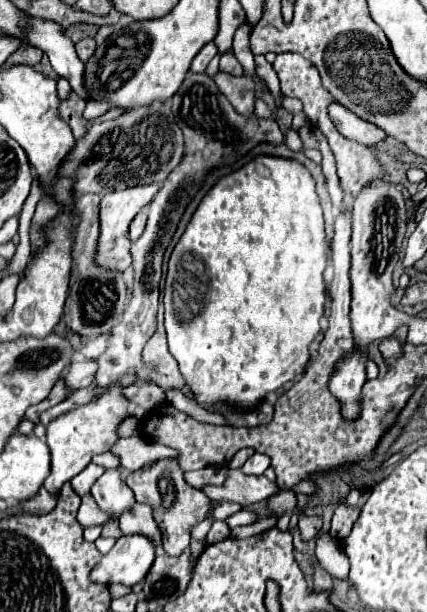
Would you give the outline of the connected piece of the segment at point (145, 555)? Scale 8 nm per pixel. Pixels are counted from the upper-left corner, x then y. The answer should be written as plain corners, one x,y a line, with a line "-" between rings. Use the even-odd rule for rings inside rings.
145,535
119,537
113,549
101,559
101,563
91,573
91,579
97,583
113,585
123,583
133,587
145,579
145,573
155,561
155,545
147,541

